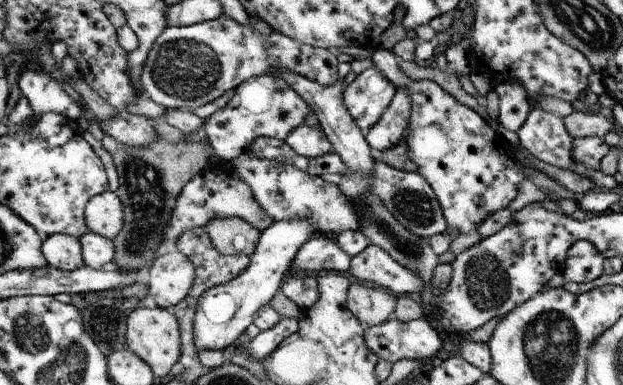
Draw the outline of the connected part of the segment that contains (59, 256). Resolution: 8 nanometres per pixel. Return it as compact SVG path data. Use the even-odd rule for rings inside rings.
M54 234L44 242L44 254L50 266L64 271L74 271L84 266L79 239L66 234Z

